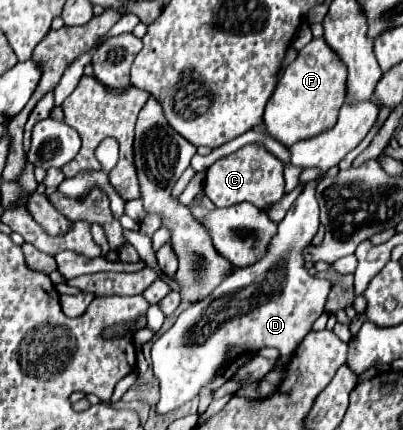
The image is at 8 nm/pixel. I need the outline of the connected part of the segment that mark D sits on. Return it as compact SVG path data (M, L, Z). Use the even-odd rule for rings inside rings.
M307 182L305 190L299 194L295 204L289 208L285 218L279 222L279 232L277 232L277 238L273 238L273 246L269 246L269 254L261 262L255 262L253 266L237 268L233 274L229 274L229 278L225 278L225 282L221 282L221 286L217 286L217 290L213 290L213 294L209 294L205 300L183 310L179 314L177 322L153 342L151 366L153 366L155 378L161 384L161 400L157 404L157 412L161 412L161 414L171 412L171 410L179 408L181 404L197 398L199 392L215 378L215 372L225 364L229 348L249 348L249 350L257 352L261 348L273 346L279 350L281 356L293 354L293 350L301 344L301 340L311 332L313 322L323 314L327 296L333 286L331 280L309 276L309 272L303 268L301 248L307 246L309 240L313 240L317 228L319 228L319 204L315 198L315 182ZM207 314L209 314L207 322L215 328L211 330L209 338L205 338L199 344L195 340L197 334L189 334L189 332Z

